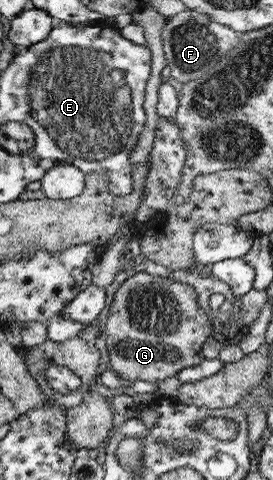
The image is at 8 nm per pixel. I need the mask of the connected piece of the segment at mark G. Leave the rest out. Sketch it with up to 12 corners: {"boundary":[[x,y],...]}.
{"boundary":[[139,271],[114,294],[111,370],[162,382],[204,360],[193,286]]}

